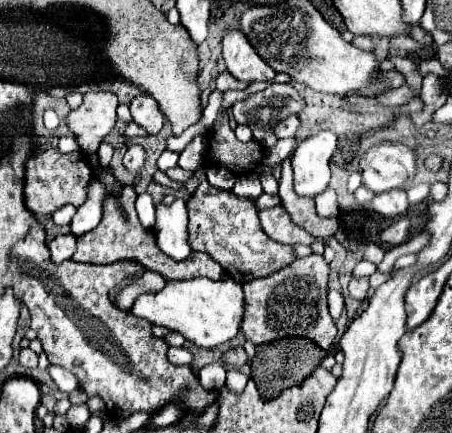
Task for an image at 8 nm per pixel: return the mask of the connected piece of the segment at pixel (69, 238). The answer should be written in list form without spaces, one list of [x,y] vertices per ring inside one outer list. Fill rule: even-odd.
[[[72,234],[56,236],[50,242],[50,252],[52,252],[52,262],[56,262],[56,264],[70,260],[72,254],[76,252],[76,236],[72,236]]]

